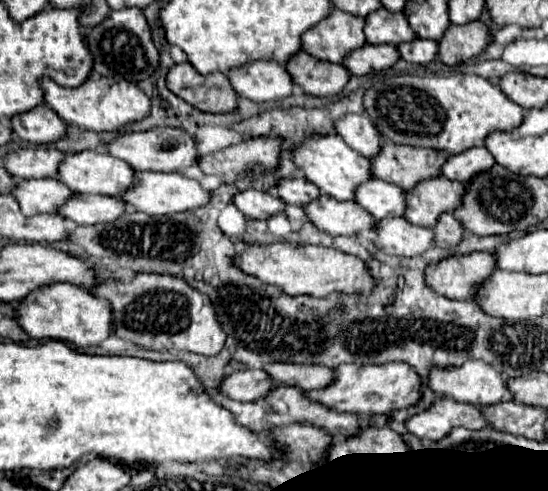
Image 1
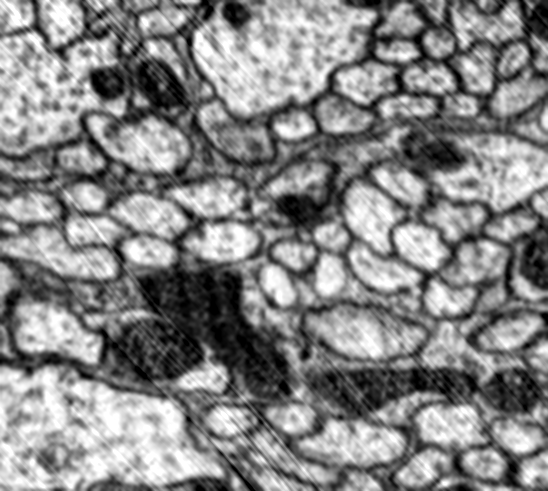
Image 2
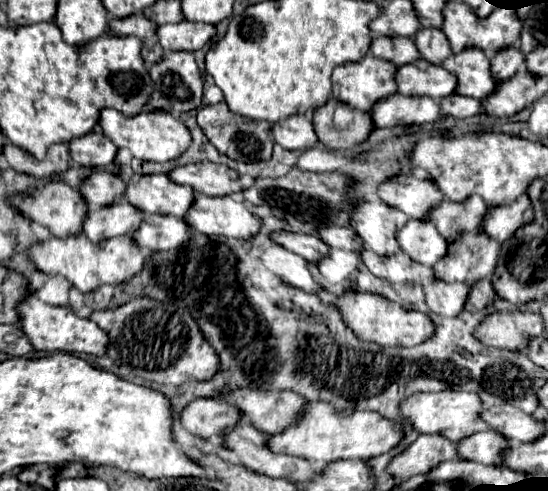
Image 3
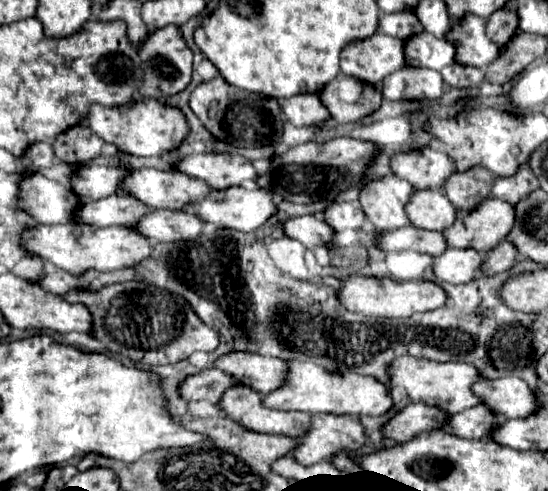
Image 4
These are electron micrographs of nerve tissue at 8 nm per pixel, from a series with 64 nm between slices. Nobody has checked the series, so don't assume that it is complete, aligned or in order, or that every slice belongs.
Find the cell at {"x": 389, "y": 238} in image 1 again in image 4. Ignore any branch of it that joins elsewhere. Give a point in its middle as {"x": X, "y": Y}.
{"x": 459, "y": 267}

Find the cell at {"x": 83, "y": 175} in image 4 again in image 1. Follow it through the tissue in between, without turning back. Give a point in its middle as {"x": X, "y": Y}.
{"x": 29, "y": 163}

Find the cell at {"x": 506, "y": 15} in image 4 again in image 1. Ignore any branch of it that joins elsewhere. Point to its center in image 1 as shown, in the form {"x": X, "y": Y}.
{"x": 466, "y": 6}

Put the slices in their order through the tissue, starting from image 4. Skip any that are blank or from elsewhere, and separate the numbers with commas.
4, 3, 2, 1

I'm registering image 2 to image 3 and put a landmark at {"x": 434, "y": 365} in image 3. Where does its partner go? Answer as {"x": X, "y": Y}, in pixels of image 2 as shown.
{"x": 435, "y": 375}

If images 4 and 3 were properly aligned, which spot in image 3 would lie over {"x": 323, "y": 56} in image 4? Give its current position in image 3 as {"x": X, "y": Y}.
{"x": 320, "y": 80}

